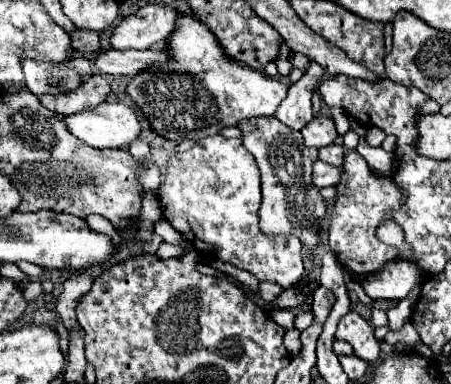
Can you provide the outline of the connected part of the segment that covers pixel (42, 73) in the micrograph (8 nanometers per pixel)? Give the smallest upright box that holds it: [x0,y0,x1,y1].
[22,59,80,95]

